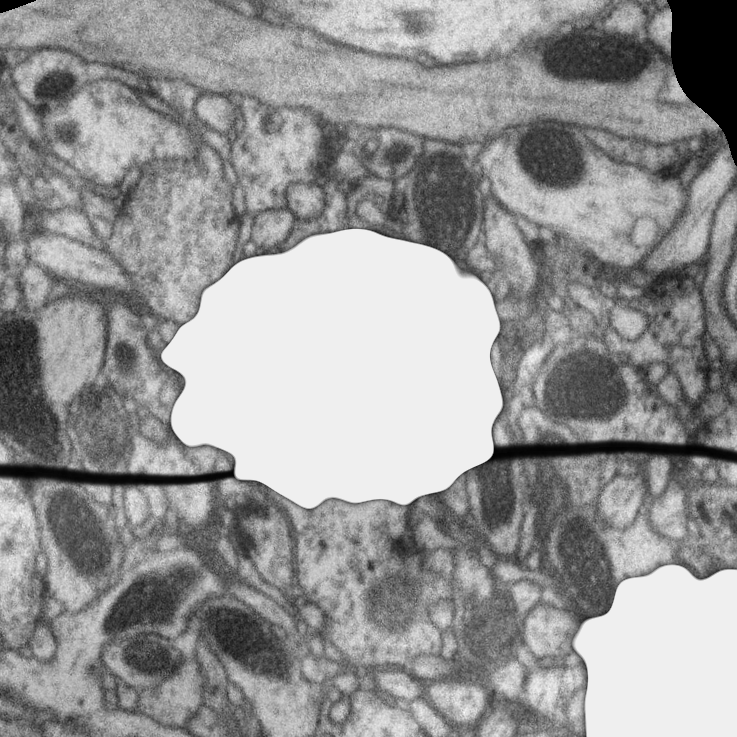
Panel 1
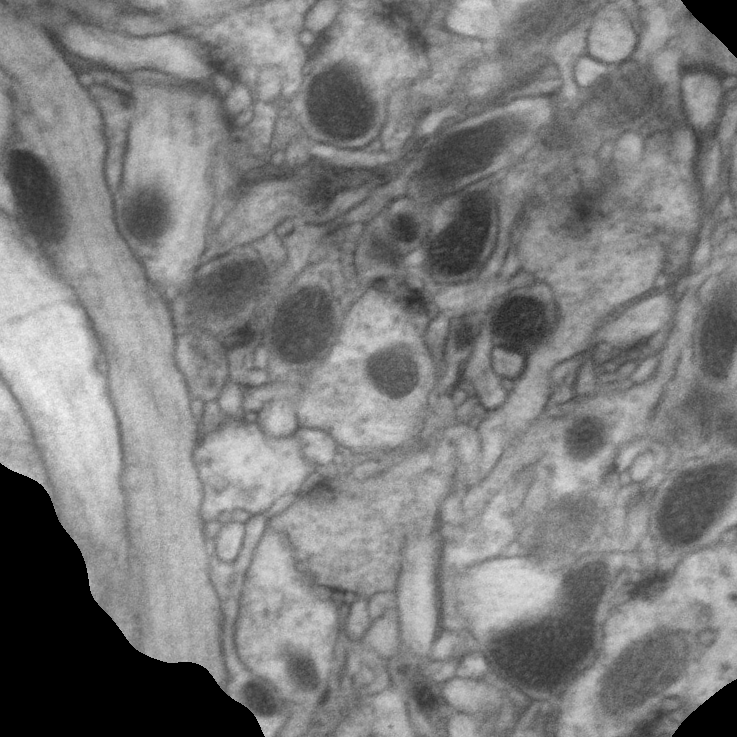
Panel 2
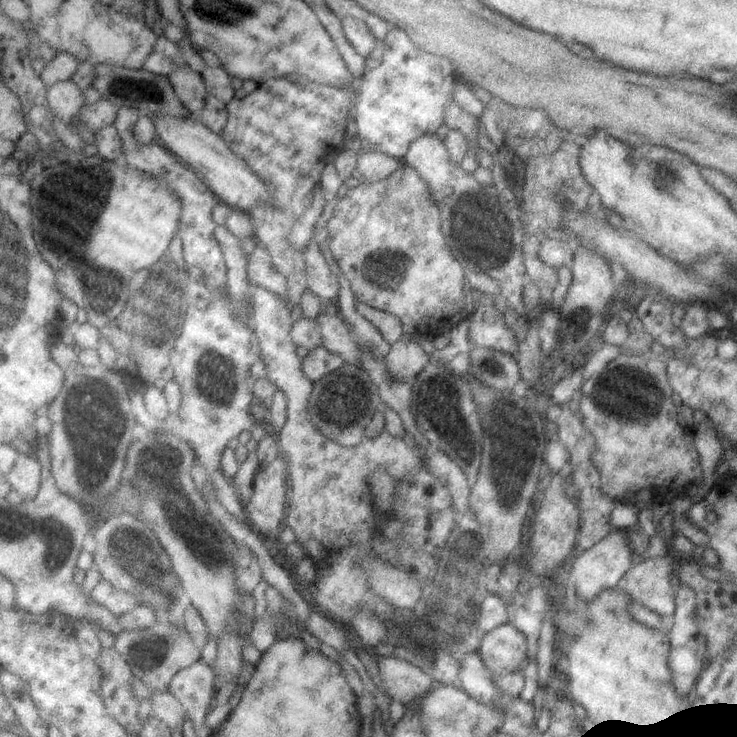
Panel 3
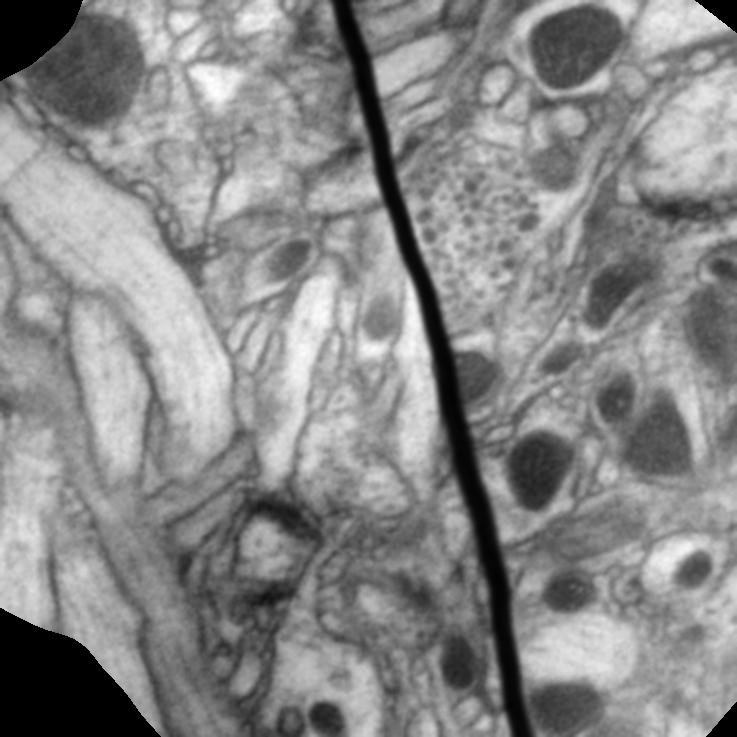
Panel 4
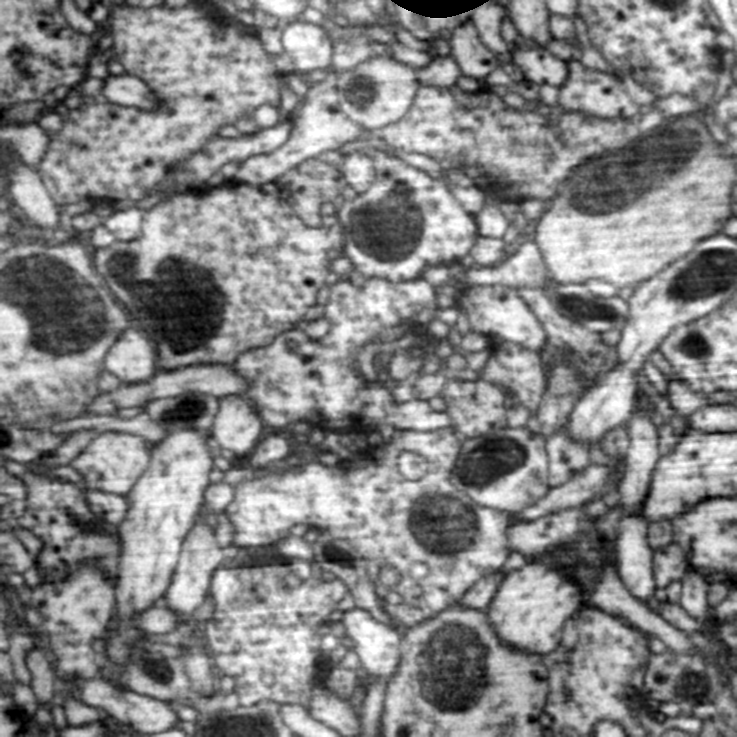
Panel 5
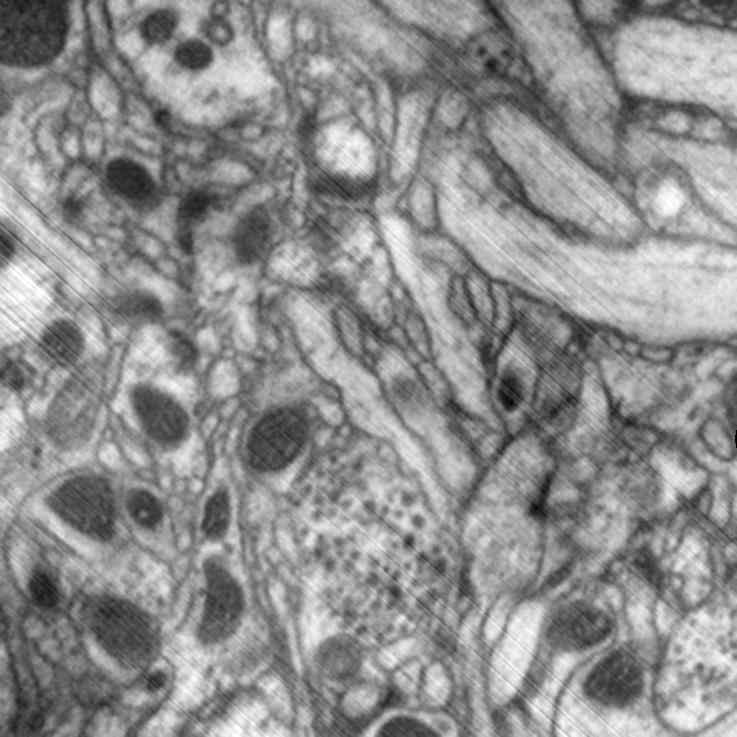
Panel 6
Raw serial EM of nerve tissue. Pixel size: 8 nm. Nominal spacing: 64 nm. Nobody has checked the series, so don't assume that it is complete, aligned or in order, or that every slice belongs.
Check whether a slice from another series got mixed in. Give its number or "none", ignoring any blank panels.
5

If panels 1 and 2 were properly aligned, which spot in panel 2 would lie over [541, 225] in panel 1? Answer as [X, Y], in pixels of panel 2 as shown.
[214, 196]

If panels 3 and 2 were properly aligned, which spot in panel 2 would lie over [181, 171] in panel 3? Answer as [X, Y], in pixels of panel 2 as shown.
[448, 593]

